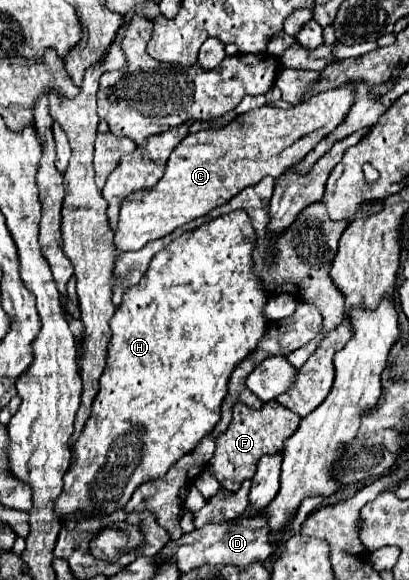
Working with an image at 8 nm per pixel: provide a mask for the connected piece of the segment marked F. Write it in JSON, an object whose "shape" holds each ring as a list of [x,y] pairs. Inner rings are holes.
{"shape":[[[276,400],[266,402],[260,410],[250,410],[246,404],[236,404],[232,422],[228,430],[216,438],[216,452],[210,458],[208,470],[216,476],[220,486],[226,490],[238,490],[242,480],[252,478],[256,472],[256,464],[264,454],[278,454],[284,448],[284,442],[298,430],[300,416],[280,406]]]}

